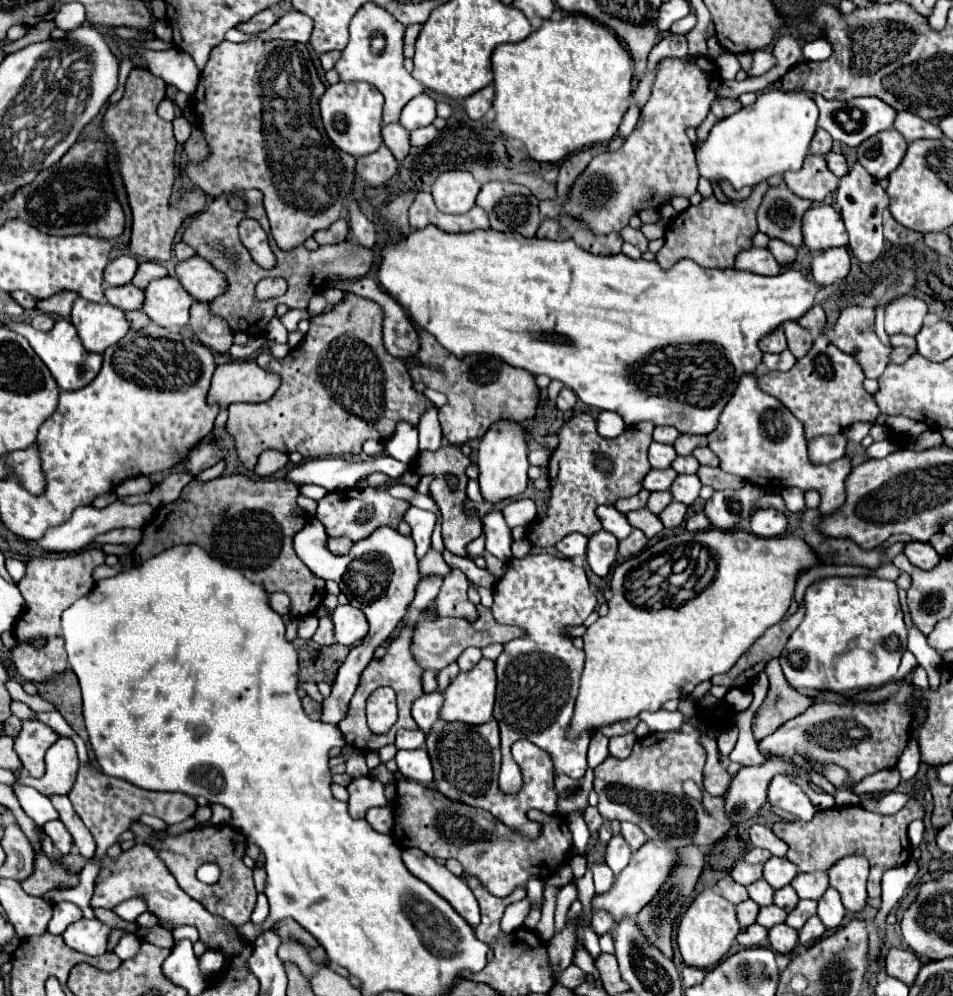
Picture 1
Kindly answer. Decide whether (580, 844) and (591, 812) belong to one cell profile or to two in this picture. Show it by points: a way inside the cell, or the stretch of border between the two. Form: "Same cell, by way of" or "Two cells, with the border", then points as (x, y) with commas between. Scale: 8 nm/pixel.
Two cells, with the border (582, 815), (592, 835)

